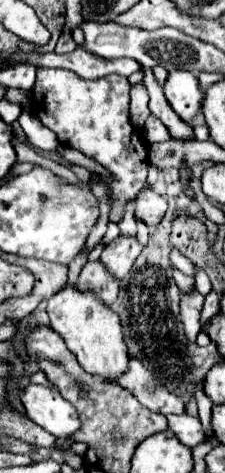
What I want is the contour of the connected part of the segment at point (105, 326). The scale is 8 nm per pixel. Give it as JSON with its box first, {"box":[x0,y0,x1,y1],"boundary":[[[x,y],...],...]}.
{"box":[46,281,128,381],"boundary":[[[66,281],[64,287],[48,299],[46,311],[50,315],[50,327],[64,337],[68,349],[76,355],[78,363],[86,371],[110,381],[114,381],[114,377],[124,371],[128,363],[128,349],[124,345],[120,315],[114,313],[110,305],[98,301],[90,291],[78,291],[76,285]]]}

